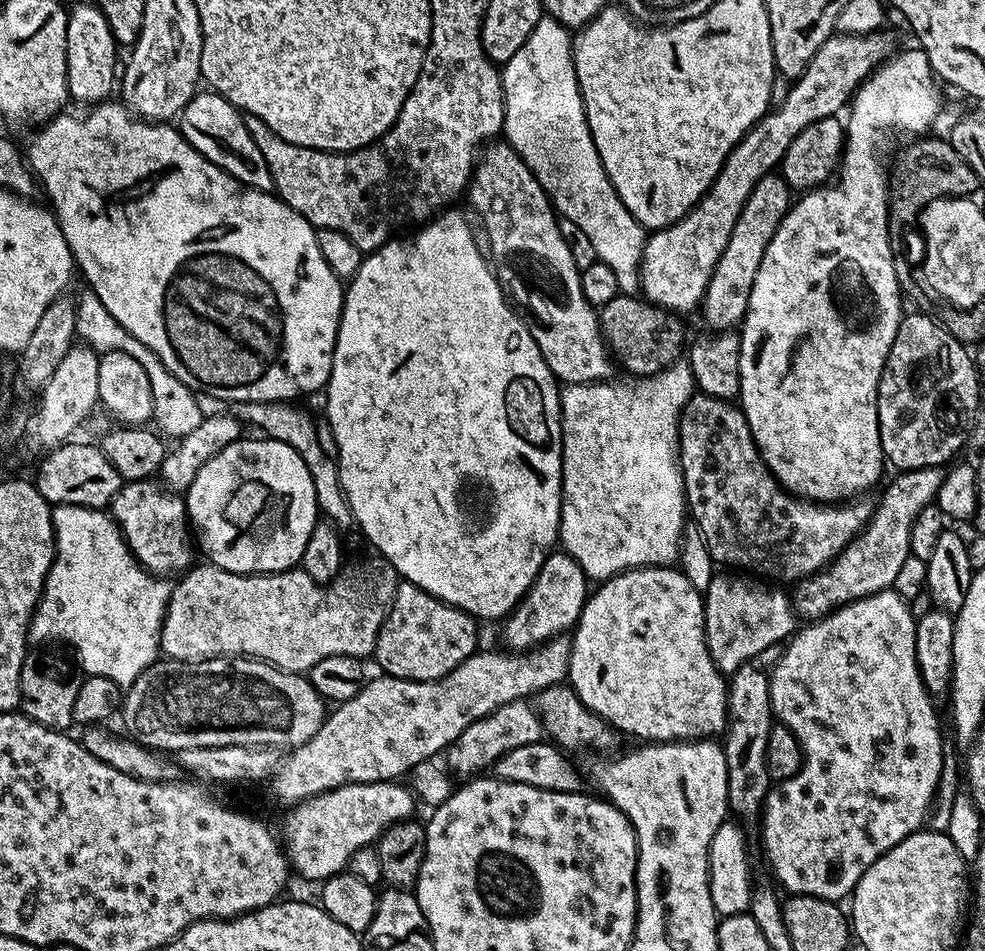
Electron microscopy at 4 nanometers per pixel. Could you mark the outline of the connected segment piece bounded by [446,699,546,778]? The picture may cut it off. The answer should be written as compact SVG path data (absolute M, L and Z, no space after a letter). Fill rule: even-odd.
M527 699L506 702L506 706L498 706L498 710L470 722L470 726L466 726L462 734L458 734L455 742L448 745L447 771L456 778L457 776L464 776L460 778L479 777L483 773L480 771L487 764L488 767L495 765L496 760L502 758L502 754L515 750L517 746L530 746L530 742L544 740L545 736L544 723L540 721L540 713L536 711L535 703Z

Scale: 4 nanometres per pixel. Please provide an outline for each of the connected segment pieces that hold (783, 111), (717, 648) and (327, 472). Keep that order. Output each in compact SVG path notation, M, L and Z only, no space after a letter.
M886 31L834 34L818 46L818 54L810 58L810 66L806 66L798 79L791 81L789 88L792 89L785 94L784 101L765 112L764 117L736 143L734 150L730 150L706 195L683 218L667 228L655 229L645 239L640 263L640 292L644 300L677 314L685 314L703 301L714 266L722 250L726 250L730 230L734 230L734 222L738 222L738 214L742 214L742 206L746 206L754 182L779 169L780 160L786 150L790 150L790 142L794 142L810 122L845 111L860 85L897 51L895 34Z
M744 574L713 575L704 601L704 633L716 669L722 674L736 672L744 664L755 661L759 652L772 644L772 636L787 641L797 631L798 617L783 587L749 578Z
M235 400L227 405L226 412L245 425L252 424L262 428L269 439L282 441L298 450L299 456L306 462L311 481L314 482L317 509L325 519L346 530L353 519L348 500L341 488L339 465L335 459L324 454L318 444L315 415L312 416L306 407L299 404L301 403L295 401Z

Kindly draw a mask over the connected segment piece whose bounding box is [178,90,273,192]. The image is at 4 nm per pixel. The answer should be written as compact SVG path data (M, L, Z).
M211 90L197 91L180 111L178 131L191 148L198 150L211 164L233 176L244 187L273 191L272 175L266 166L266 158L262 158L262 150L254 146L254 138L250 138L250 130L246 130L240 109L224 96Z

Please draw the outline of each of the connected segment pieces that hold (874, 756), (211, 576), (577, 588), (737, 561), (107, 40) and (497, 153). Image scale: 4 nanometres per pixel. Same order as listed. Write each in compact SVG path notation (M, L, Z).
M889 590L887 592L879 592L873 596L867 596L861 600L855 600L849 604L844 604L841 608L835 608L833 612L828 613L827 616L820 617L819 620L813 620L805 623L803 627L799 629L783 645L784 653L780 656L780 661L773 666L772 672L768 676L769 694L772 697L772 714L773 717L779 723L784 724L791 730L792 733L798 738L800 748L804 752L804 765L798 770L798 774L794 774L788 780L782 780L773 783L768 790L768 795L764 800L764 809L762 815L762 827L764 826L764 852L768 855L767 863L770 865L771 871L774 873L775 879L778 881L779 887L783 889L785 893L795 894L798 896L817 896L823 900L830 900L833 902L840 902L851 893L856 884L862 878L864 871L869 868L874 861L877 860L882 854L886 854L894 846L898 846L898 842L902 842L912 832L919 832L925 827L924 819L928 816L928 807L932 804L932 799L936 796L936 787L940 784L940 771L944 768L944 744L940 741L940 720L936 717L936 708L934 705L933 697L928 695L922 678L920 677L920 671L918 670L918 662L916 661L916 655L914 654L914 630L916 629L916 617L910 614L908 609L908 601L903 596L899 596L895 590Z
M379 554L373 555L373 557L373 560L368 560L365 564L350 565L351 563L349 563L333 578L330 586L325 586L314 578L310 578L310 574L306 574L303 568L299 566L287 572L245 574L222 570L218 565L211 562L197 563L177 579L181 579L180 581L175 581L172 597L168 599L168 609L164 615L164 623L160 626L160 651L170 660L209 660L219 656L246 656L254 660L265 660L268 664L274 665L275 668L284 668L288 672L299 672L301 674L307 673L309 668L313 668L315 664L322 662L322 658L330 658L331 656L371 657L376 651L376 639L380 633L382 622L388 617L388 609L392 607L392 599L396 593L398 583L396 567Z
M563 550L549 553L530 590L503 621L502 636L507 643L505 645L513 651L527 651L545 640L569 631L579 620L589 592L587 576L571 555Z
M697 391L680 411L678 445L680 473L684 479L684 499L691 523L702 530L706 546L717 565L739 570L772 582L799 582L825 568L863 530L872 517L873 501L853 498L835 504L817 504L787 492L766 466L744 417L744 409L727 400L719 400Z
M94 2L71 5L66 26L66 66L68 67L68 95L84 106L95 106L107 101L118 80L118 64L116 68L116 51L118 45L110 30L110 22L106 22L106 14Z
M507 142L489 143L479 153L467 196L480 215L491 259L508 263L495 265L496 279L509 301L532 315L530 331L552 375L564 384L607 381L614 356L600 333L597 309L582 294L581 269L578 264L576 268L572 248L560 233L561 221L526 162Z

